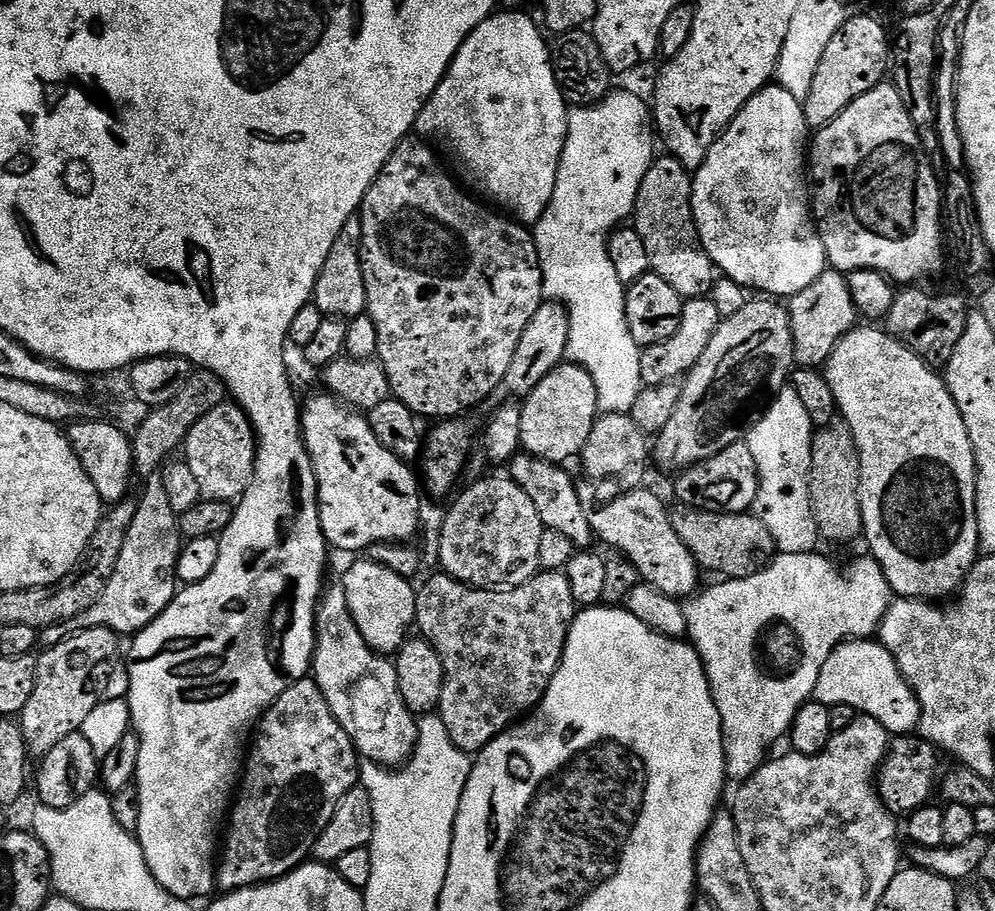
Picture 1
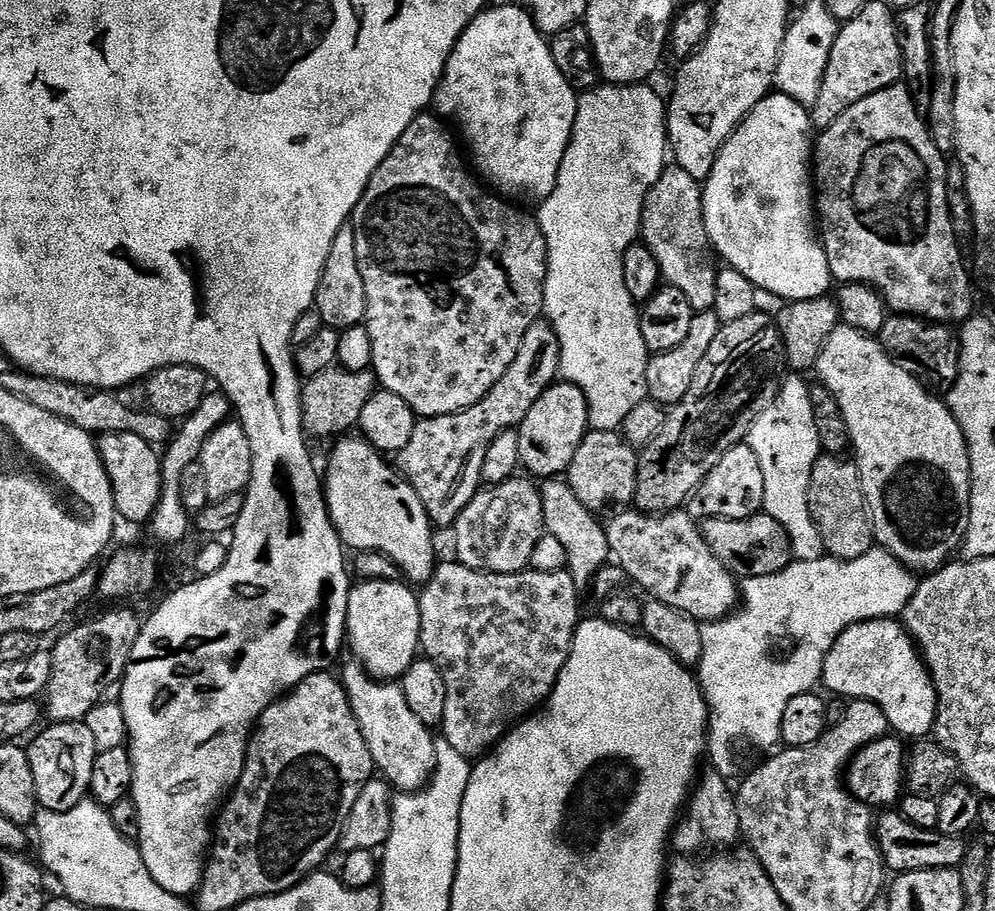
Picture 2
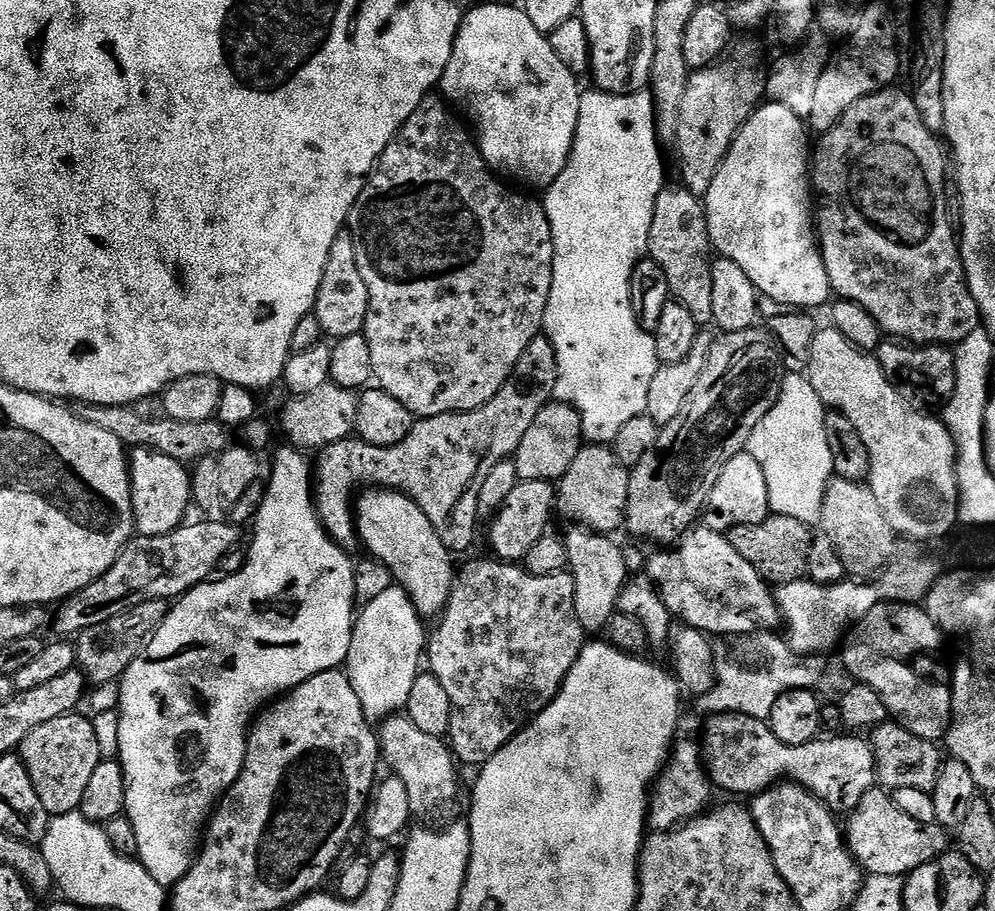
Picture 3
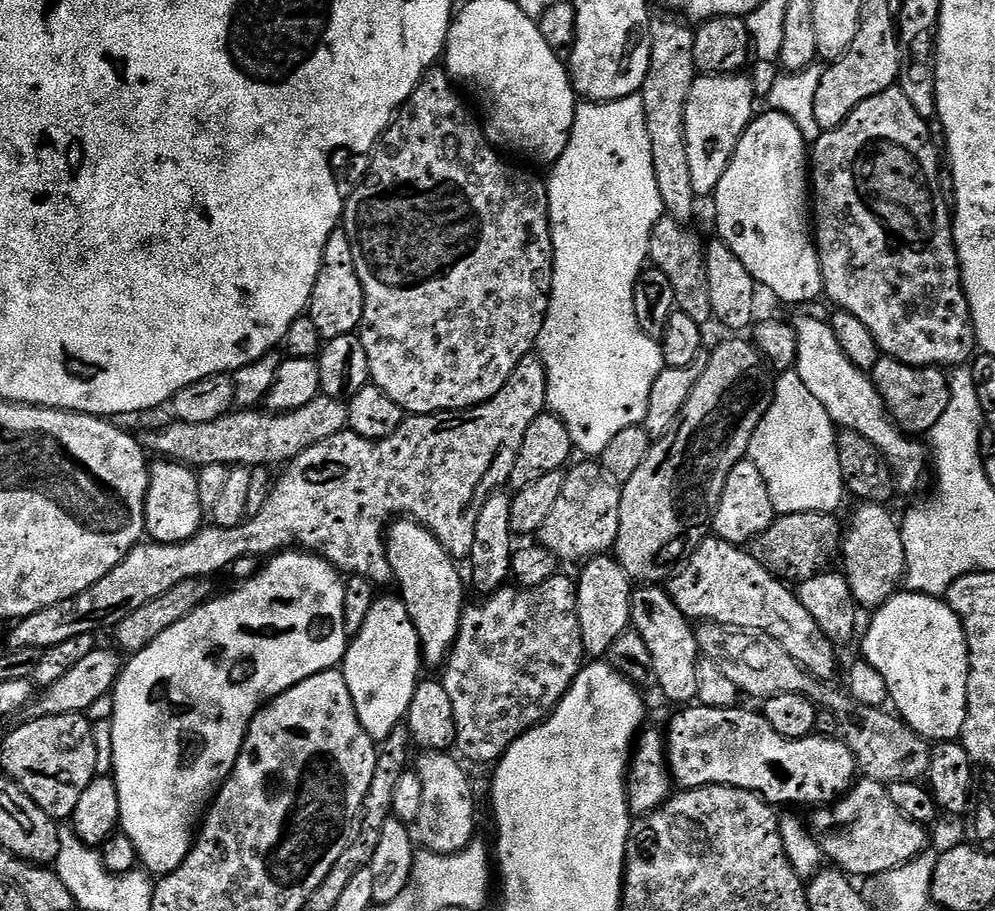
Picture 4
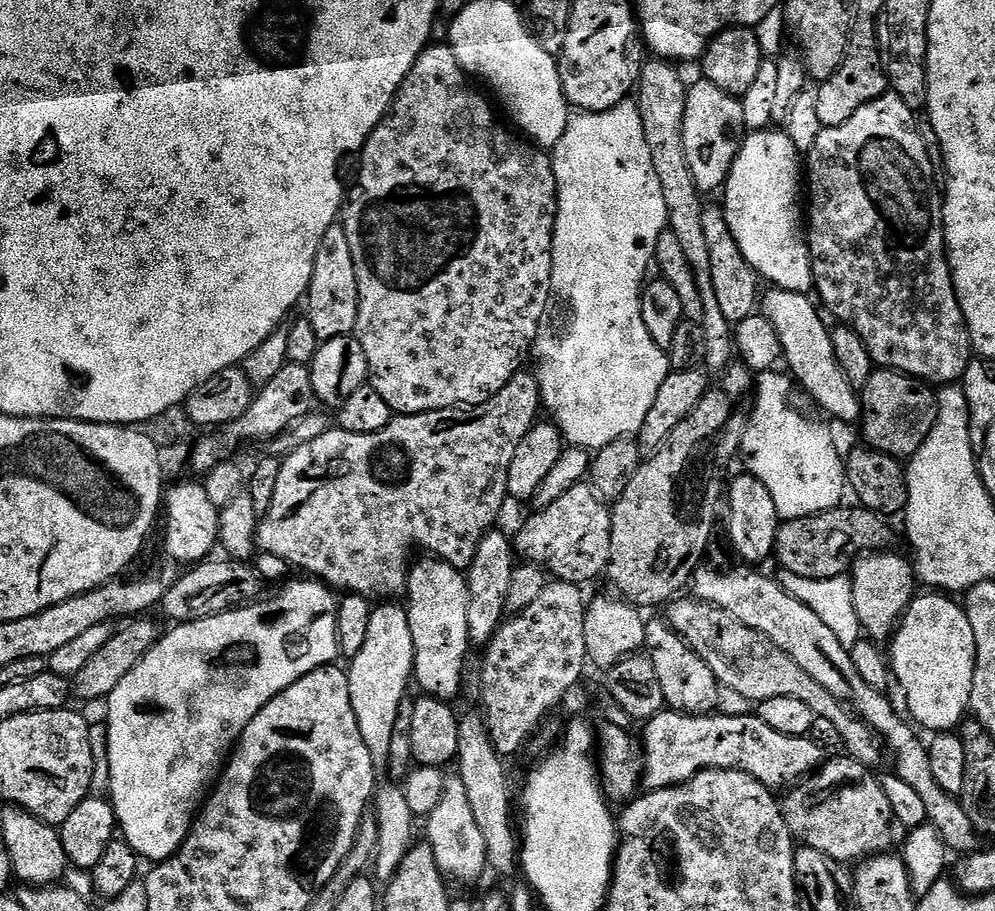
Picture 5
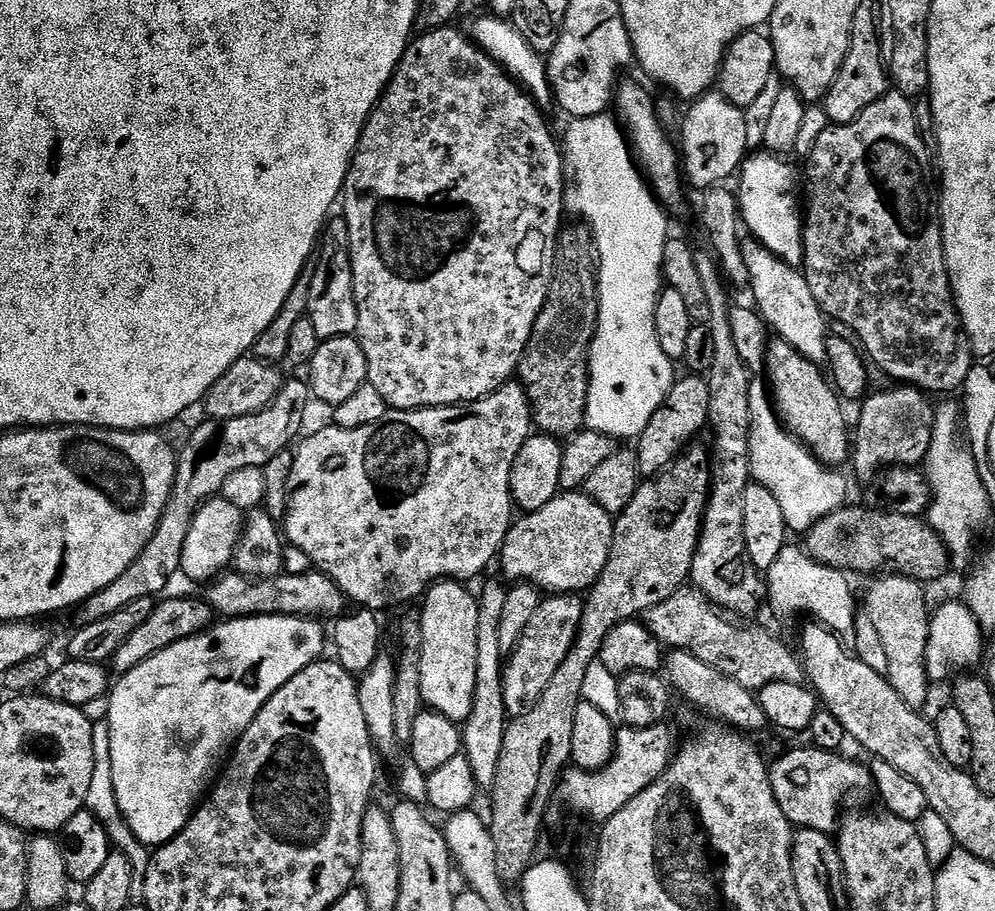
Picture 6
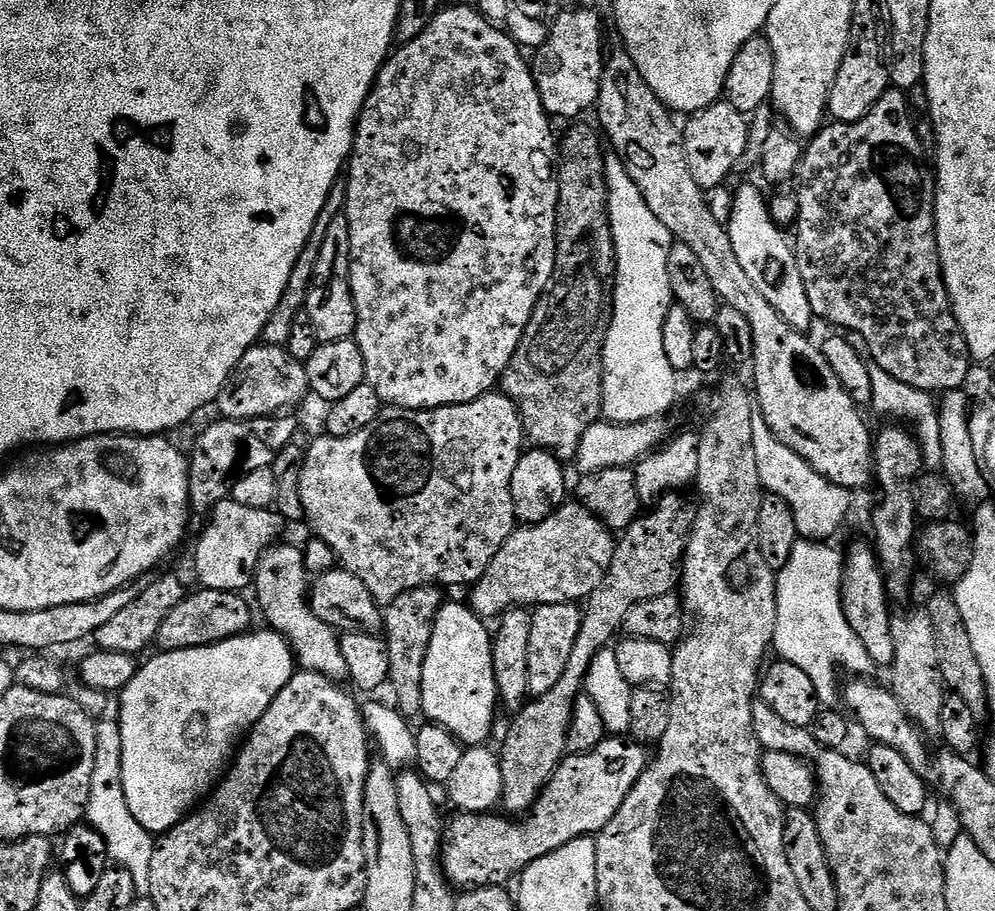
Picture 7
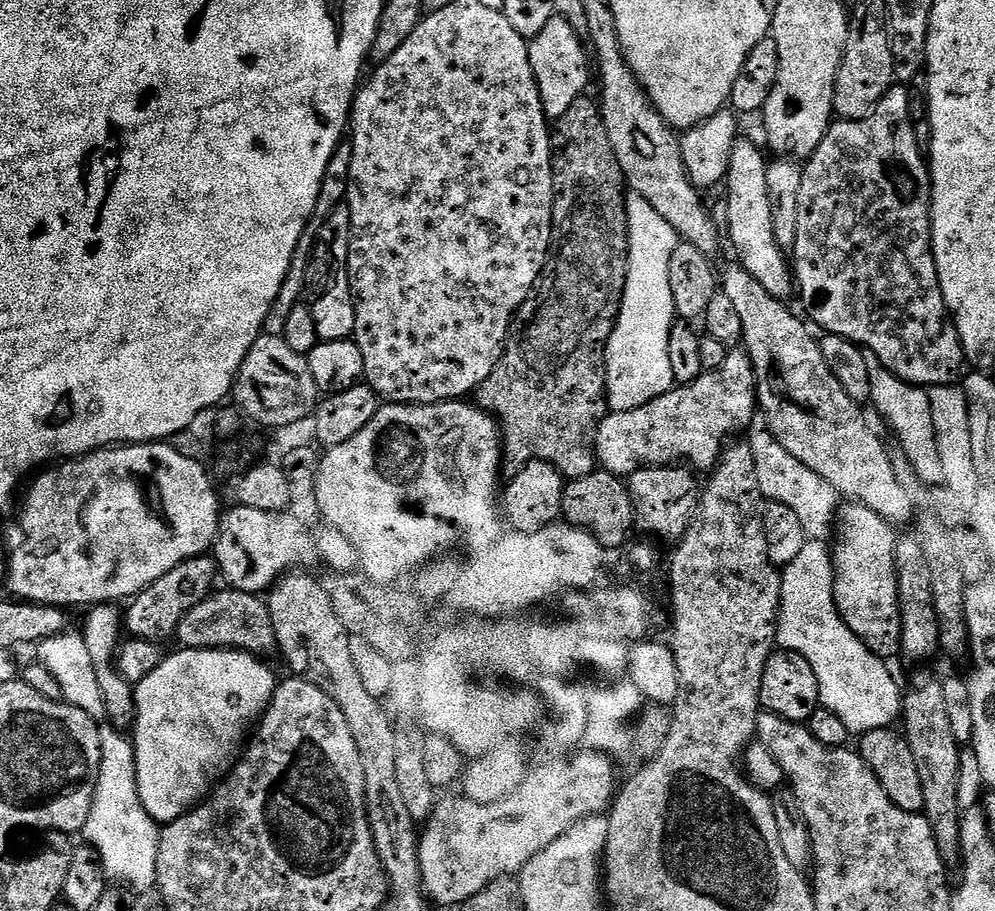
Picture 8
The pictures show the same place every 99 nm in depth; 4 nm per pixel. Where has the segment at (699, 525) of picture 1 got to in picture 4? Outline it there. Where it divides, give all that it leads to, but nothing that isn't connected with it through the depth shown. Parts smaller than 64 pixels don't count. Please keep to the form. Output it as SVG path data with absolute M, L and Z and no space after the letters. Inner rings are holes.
M799 512L777 515L772 525L750 545L752 557L778 580L799 586L821 575L832 559L842 552L842 524L835 515L826 512ZM793 580L793 581L792 581Z

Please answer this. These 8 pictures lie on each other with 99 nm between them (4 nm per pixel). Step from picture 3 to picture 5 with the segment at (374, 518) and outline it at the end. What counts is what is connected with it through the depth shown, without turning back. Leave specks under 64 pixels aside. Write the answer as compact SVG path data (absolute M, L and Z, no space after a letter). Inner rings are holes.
M439 558L424 559L428 560L417 559L411 565L406 589L410 634L414 638L414 650L416 651L414 680L417 685L420 683L424 687L423 691L427 695L434 696L438 700L452 702L455 701L455 696L464 688L464 663L468 660L468 648L470 649L468 578L457 565L450 564L446 560Z

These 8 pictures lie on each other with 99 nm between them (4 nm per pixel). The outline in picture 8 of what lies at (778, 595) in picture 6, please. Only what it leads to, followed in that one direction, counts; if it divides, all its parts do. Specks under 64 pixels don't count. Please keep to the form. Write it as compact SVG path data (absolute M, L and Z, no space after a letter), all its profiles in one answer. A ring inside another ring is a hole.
M809 540L798 557L794 558L781 573L783 590L780 595L776 640L783 651L802 654L810 662L815 677L818 678L821 705L838 714L851 735L861 736L870 730L891 727L895 718L897 721L903 709L903 693L885 665L887 663L881 657L874 655L838 614L833 598L834 577L836 577L835 557L829 543Z

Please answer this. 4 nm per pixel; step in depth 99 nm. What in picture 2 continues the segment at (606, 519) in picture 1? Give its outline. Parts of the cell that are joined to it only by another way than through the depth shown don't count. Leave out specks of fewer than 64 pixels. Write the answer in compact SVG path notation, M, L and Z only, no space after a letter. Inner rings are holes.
M620 510L612 521L607 521L608 551L614 557L619 571L629 581L641 584L651 599L661 600L666 606L674 606L687 616L701 622L720 620L738 604L738 580L721 560L714 558L706 546L697 521L687 511L677 510L663 514L645 514L639 510Z

